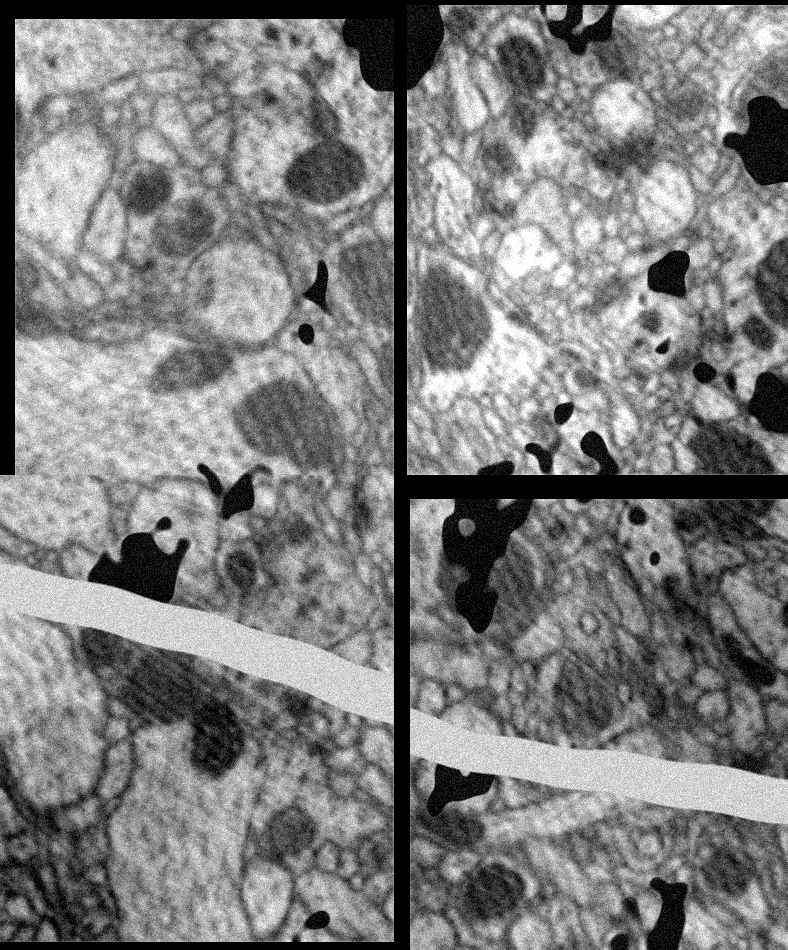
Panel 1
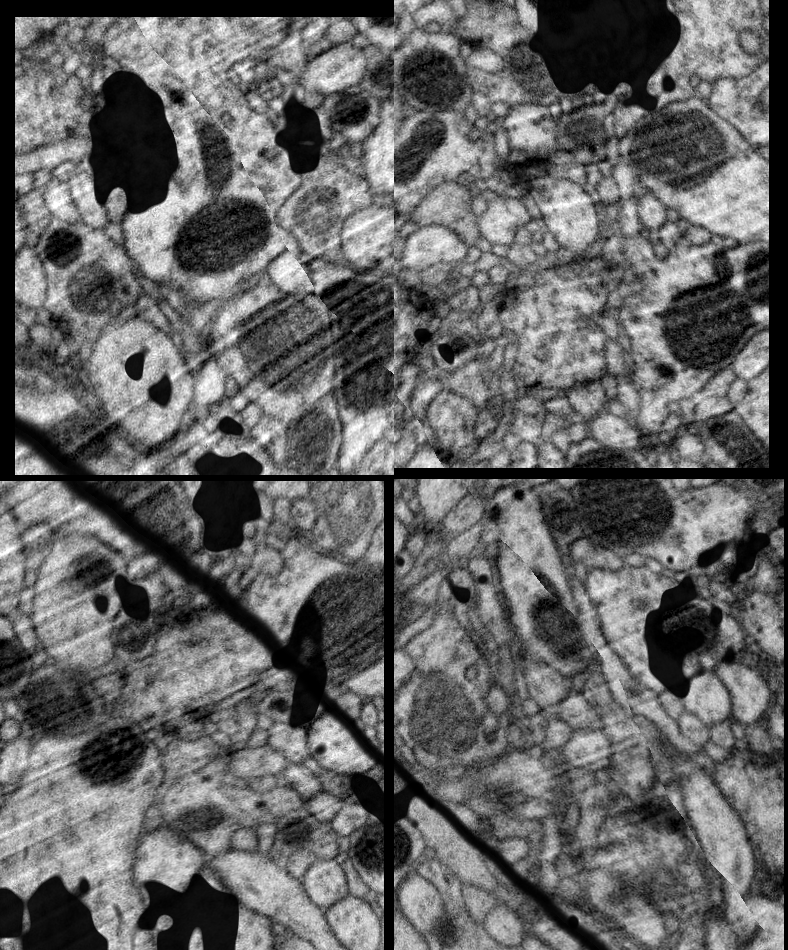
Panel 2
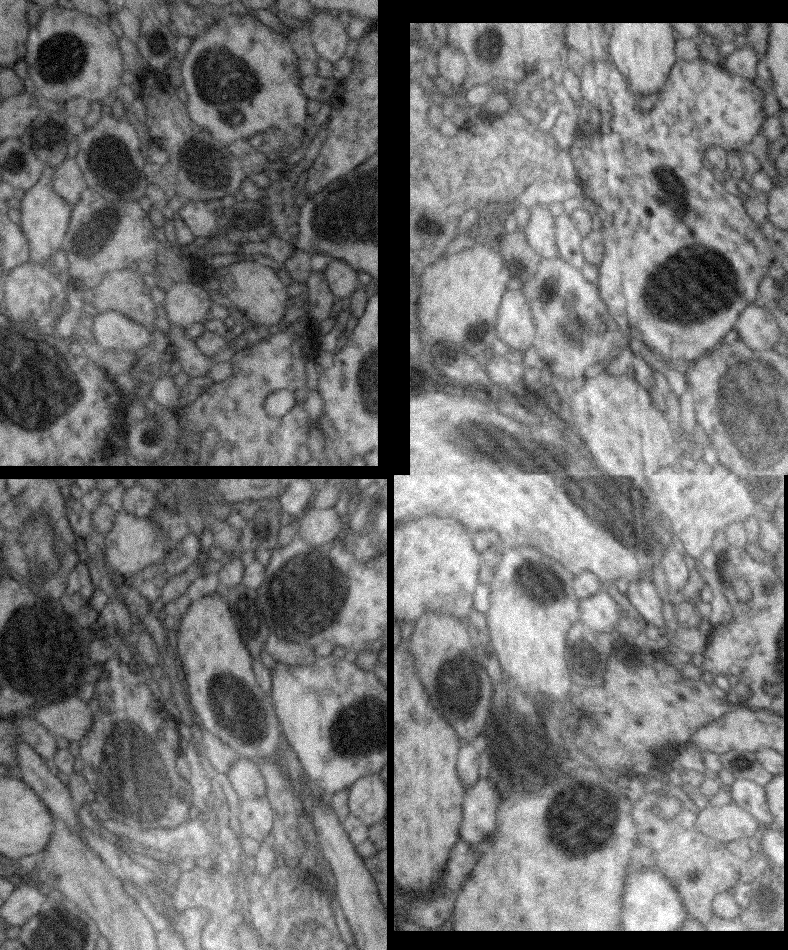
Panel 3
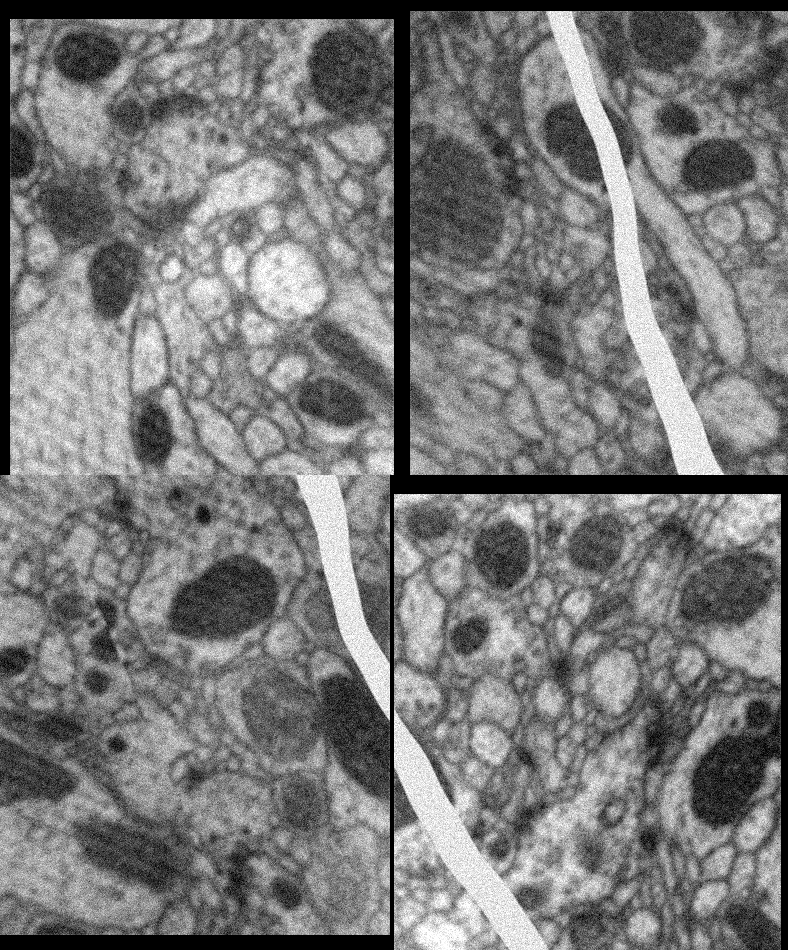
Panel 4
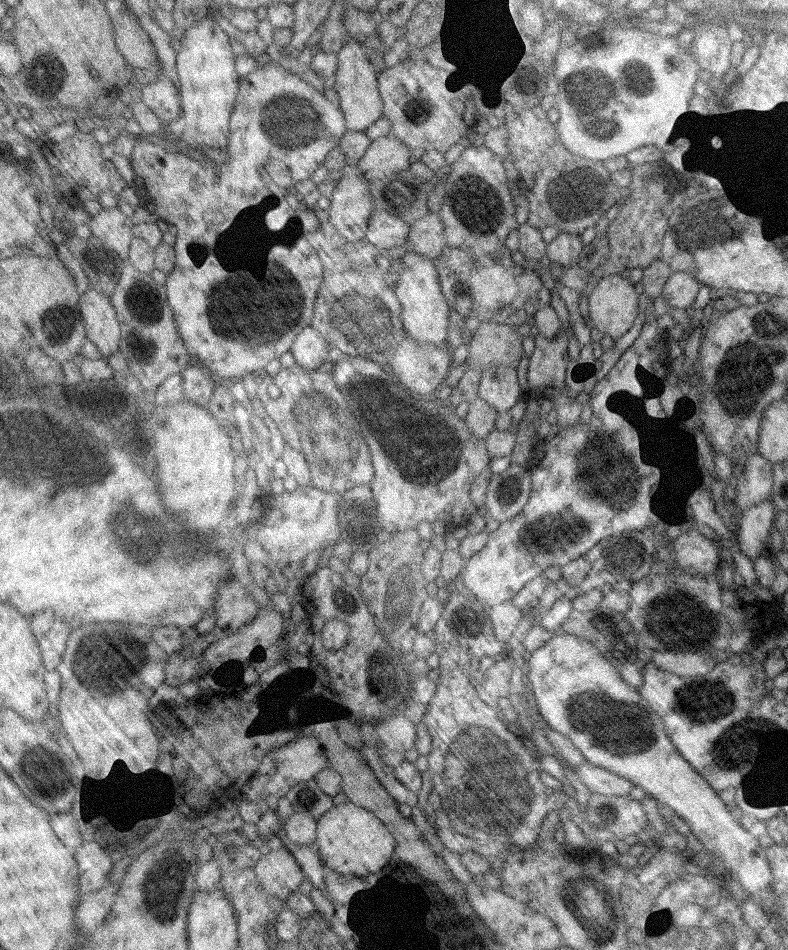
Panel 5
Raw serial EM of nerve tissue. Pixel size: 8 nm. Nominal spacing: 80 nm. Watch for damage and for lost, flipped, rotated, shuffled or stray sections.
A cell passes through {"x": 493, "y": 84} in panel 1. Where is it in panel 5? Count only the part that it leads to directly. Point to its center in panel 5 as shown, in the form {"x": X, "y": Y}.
{"x": 426, "y": 238}

